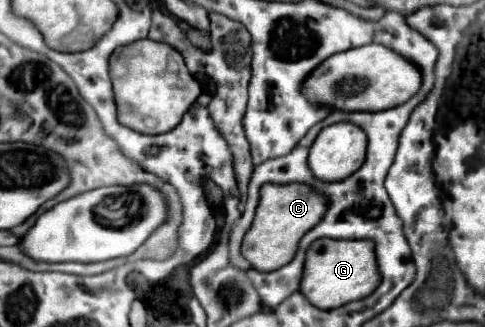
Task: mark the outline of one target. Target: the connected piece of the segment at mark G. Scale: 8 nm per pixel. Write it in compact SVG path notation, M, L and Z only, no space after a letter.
M317 239L307 249L303 267L303 281L299 291L317 309L335 309L349 301L367 297L379 283L375 251L371 241L345 241L345 239Z

